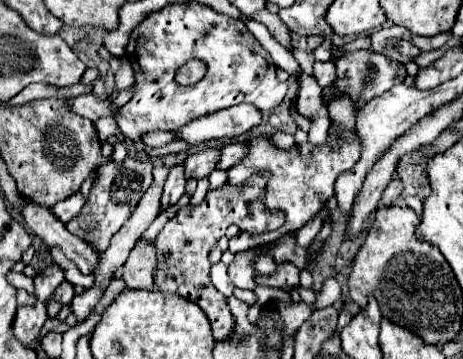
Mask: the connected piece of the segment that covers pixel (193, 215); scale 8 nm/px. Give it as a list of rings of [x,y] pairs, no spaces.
[[[259,171],[259,175],[251,175],[251,179],[243,183],[243,187],[231,187],[229,183],[225,183],[219,189],[211,189],[207,191],[203,203],[199,205],[189,203],[181,207],[153,241],[155,251],[159,251],[155,269],[155,287],[159,291],[181,295],[197,303],[207,313],[215,339],[227,339],[227,335],[231,335],[231,327],[235,327],[235,319],[231,319],[227,299],[211,285],[209,251],[225,235],[229,225],[249,223],[249,199],[253,199],[253,191],[265,191],[265,185],[267,185],[267,171]]]

